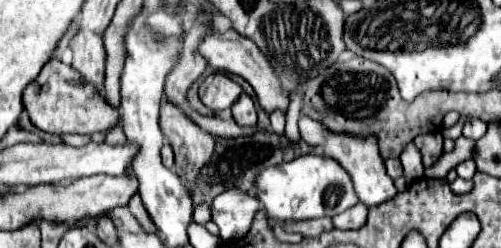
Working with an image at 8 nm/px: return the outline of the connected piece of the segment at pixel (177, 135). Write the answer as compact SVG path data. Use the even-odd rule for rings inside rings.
M164 99L160 107L160 129L174 149L174 173L186 183L198 181L202 167L206 167L214 155L216 139Z

